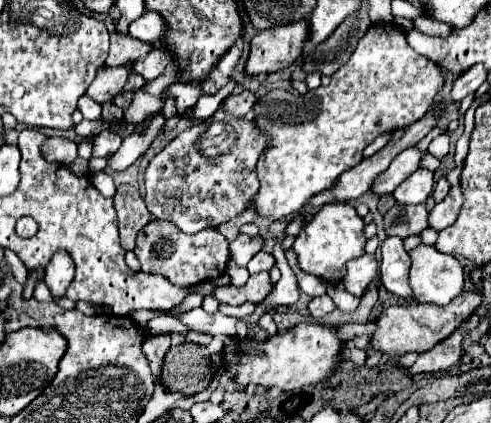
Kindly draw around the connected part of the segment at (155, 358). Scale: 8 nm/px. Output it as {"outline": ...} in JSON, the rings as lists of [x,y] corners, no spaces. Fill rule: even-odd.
{"outline":[[[157,334],[157,336],[147,336],[145,342],[143,342],[143,352],[145,356],[149,358],[149,364],[151,364],[151,370],[153,370],[153,376],[157,378],[159,376],[159,370],[161,370],[161,360],[165,356],[165,350],[169,350],[171,346],[171,334]]]}

